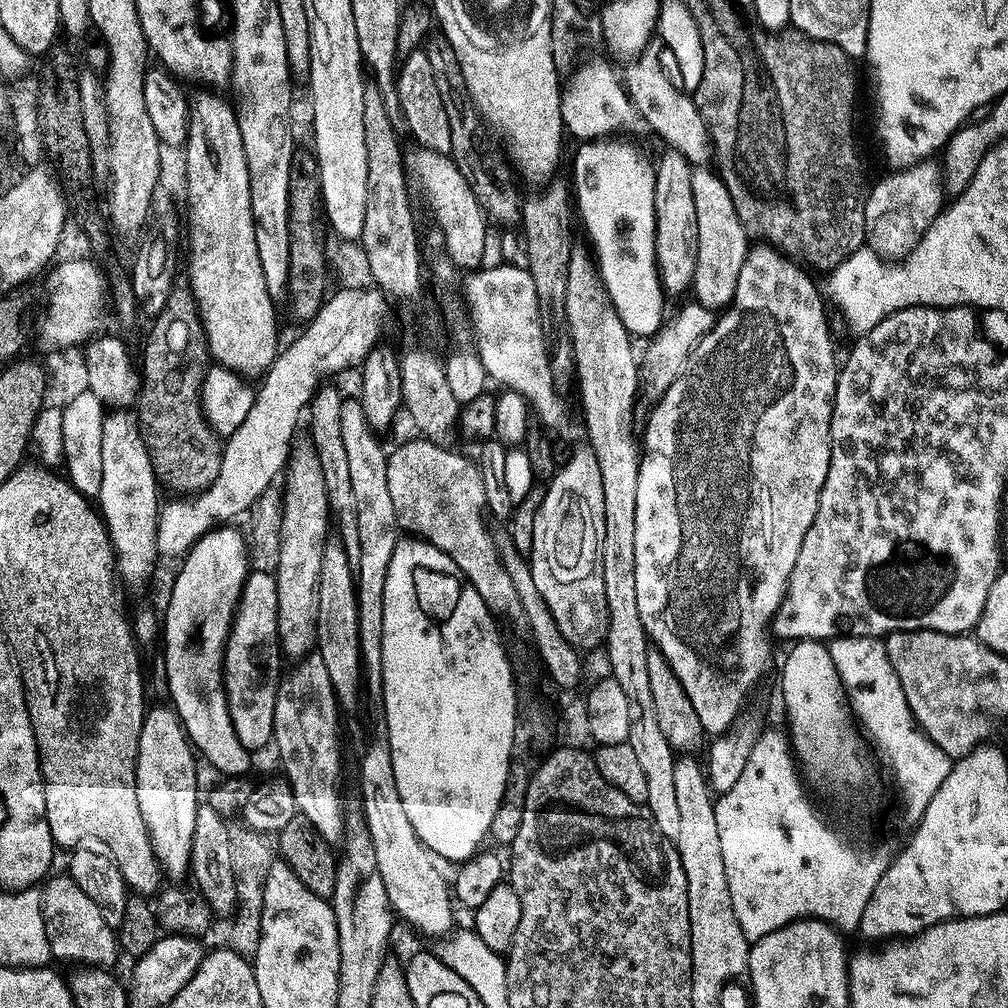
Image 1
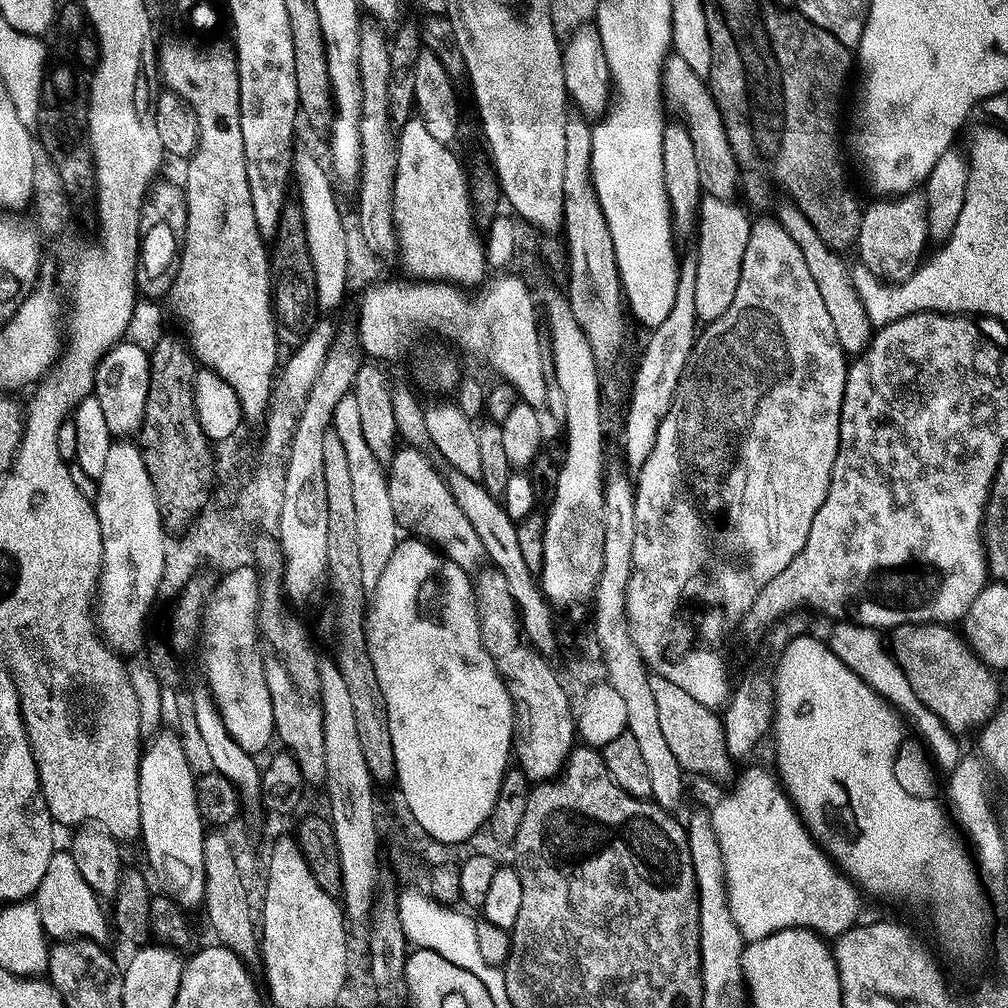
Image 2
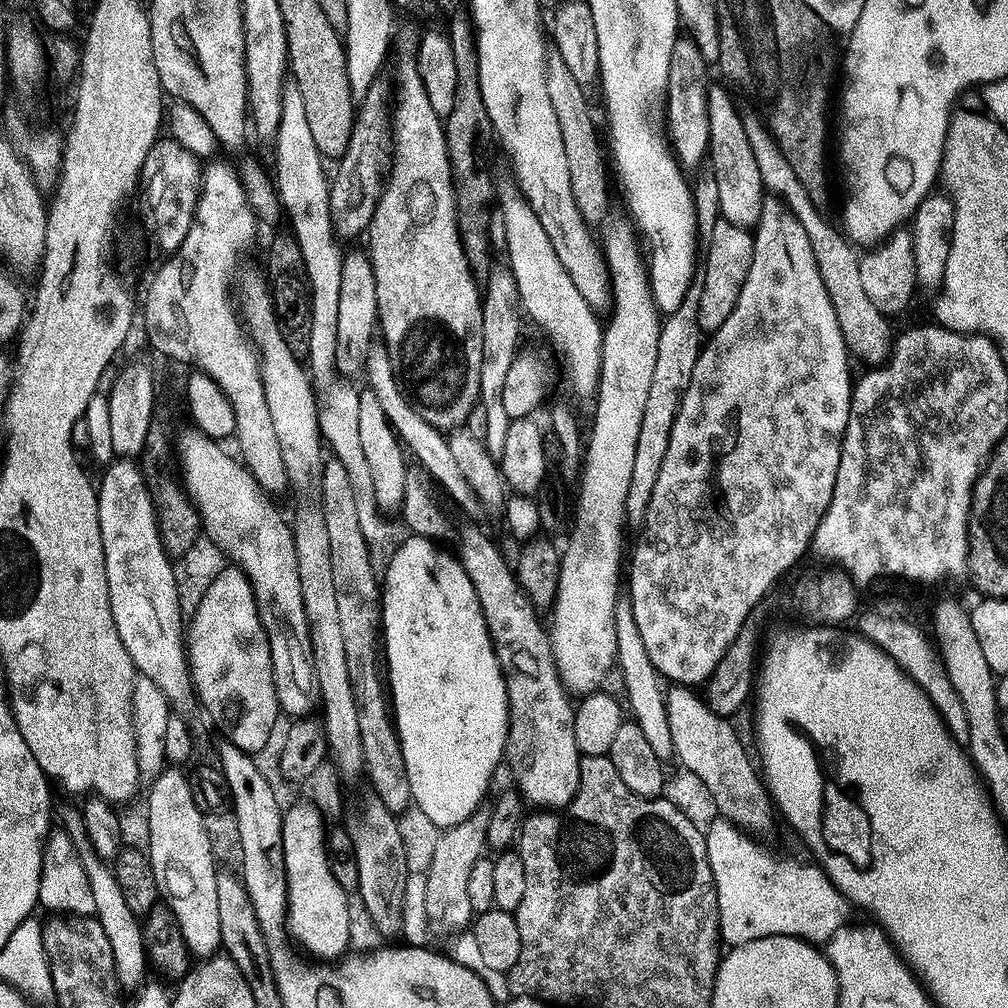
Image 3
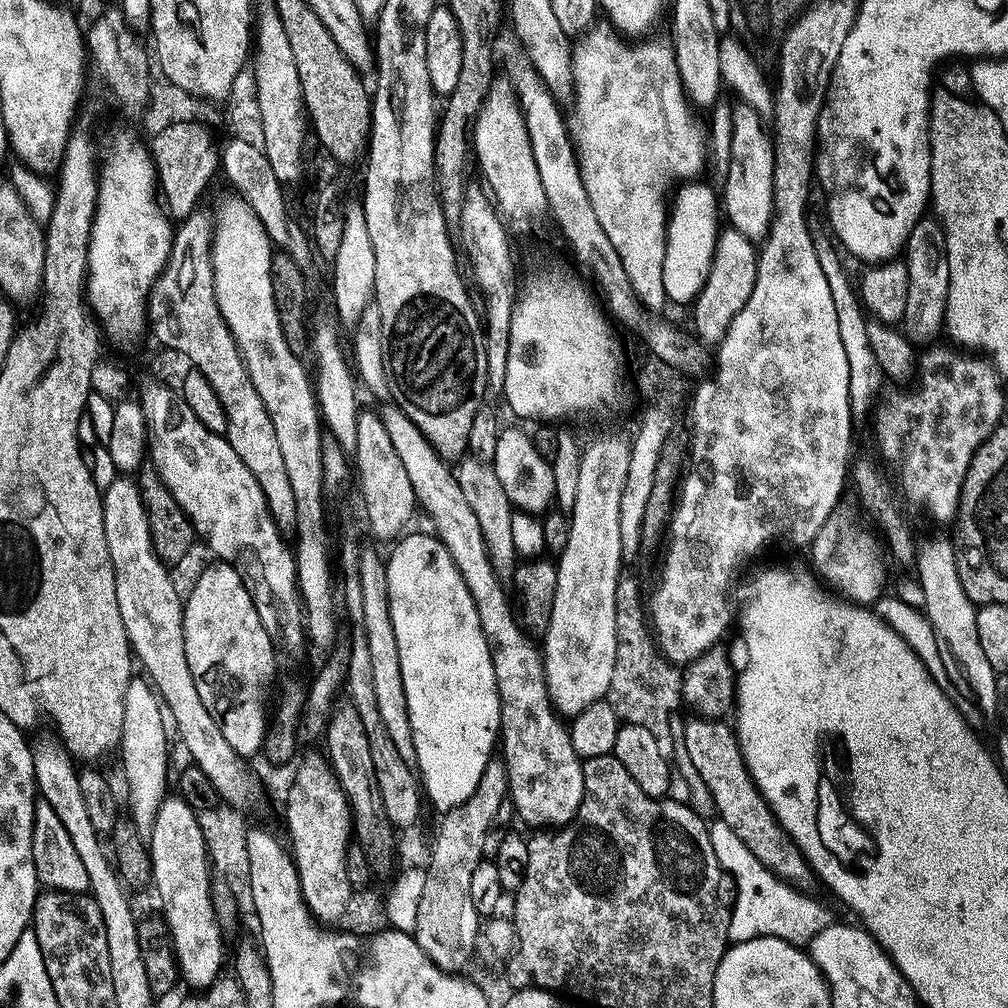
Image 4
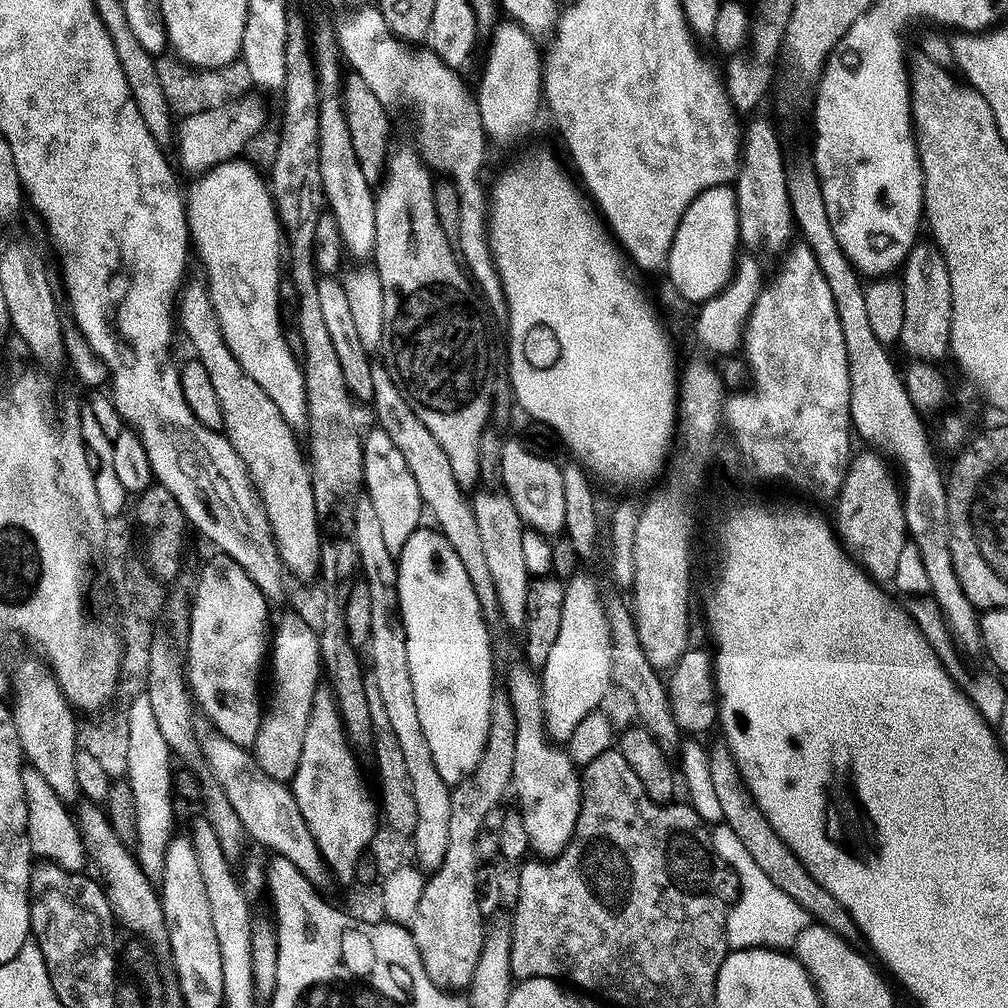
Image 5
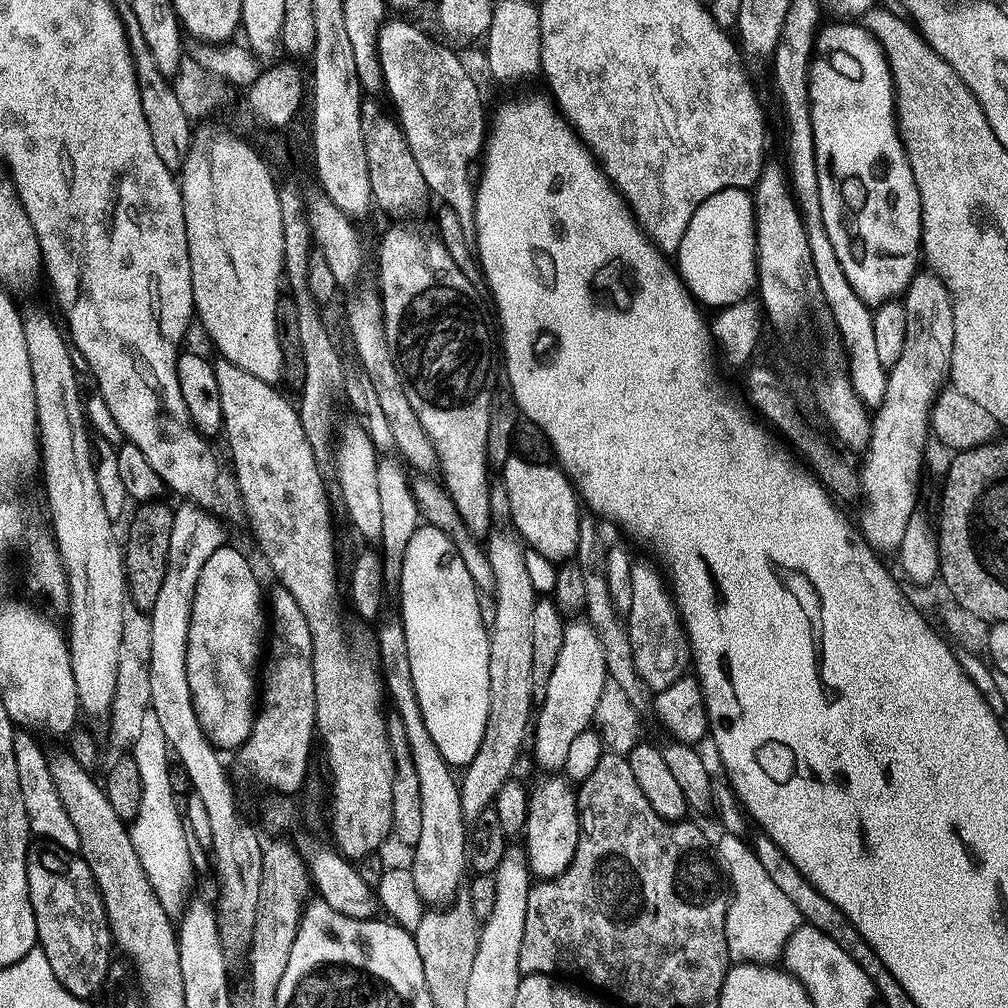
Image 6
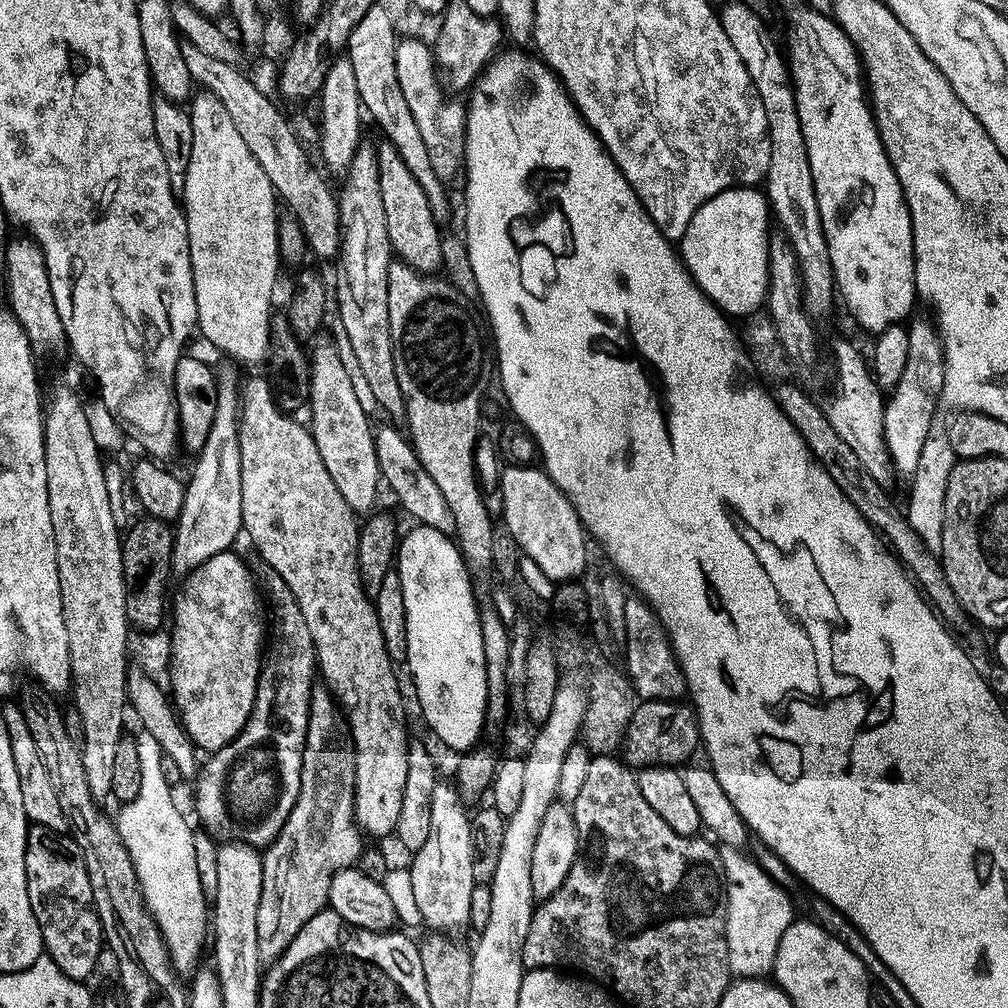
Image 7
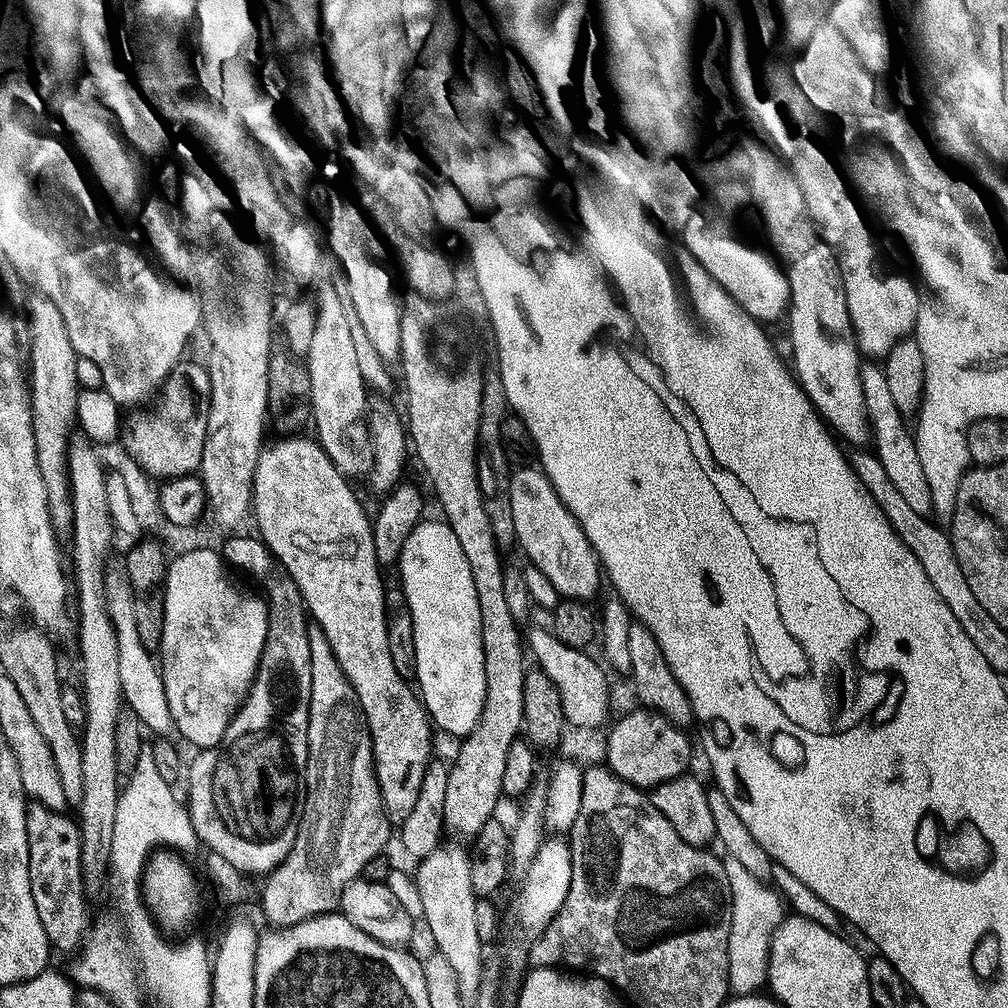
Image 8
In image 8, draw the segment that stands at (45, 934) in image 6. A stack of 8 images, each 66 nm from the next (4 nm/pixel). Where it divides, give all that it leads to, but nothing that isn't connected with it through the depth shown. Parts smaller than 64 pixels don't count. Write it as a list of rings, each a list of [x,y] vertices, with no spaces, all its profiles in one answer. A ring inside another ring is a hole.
[[[35,802],[27,805],[26,842],[30,850],[30,892],[34,894],[34,907],[38,910],[38,918],[42,921],[42,930],[46,930],[46,938],[53,949],[60,952],[75,953],[85,943],[89,935],[88,929],[88,896],[84,887],[84,871],[82,870],[82,842],[80,841],[80,825],[67,815],[67,811],[51,812],[42,804]]]

